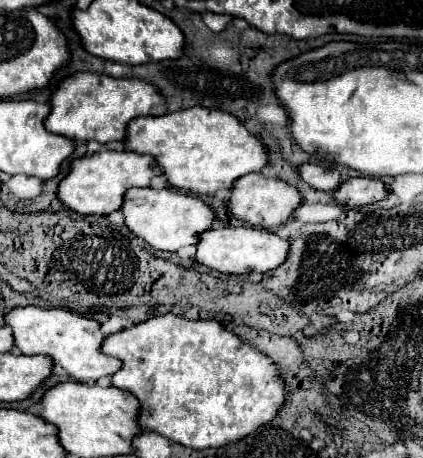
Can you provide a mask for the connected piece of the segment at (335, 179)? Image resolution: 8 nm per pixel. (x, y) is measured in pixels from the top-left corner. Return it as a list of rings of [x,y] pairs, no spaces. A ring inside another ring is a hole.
[[[303,164],[299,166],[301,178],[311,184],[317,190],[325,190],[325,192],[333,192],[341,186],[341,174],[337,168],[325,168],[321,164]]]

